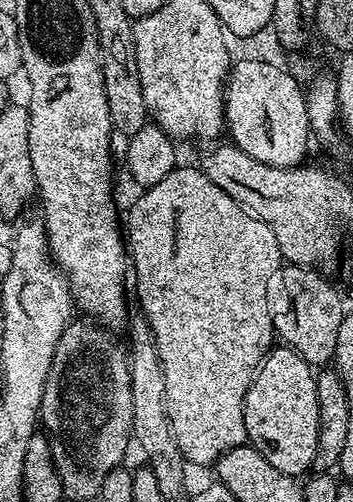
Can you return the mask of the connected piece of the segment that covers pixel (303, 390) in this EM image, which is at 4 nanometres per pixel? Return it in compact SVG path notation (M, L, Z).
M274 347L266 354L246 393L244 423L249 444L276 471L295 479L311 472L318 442L316 373L297 351Z

